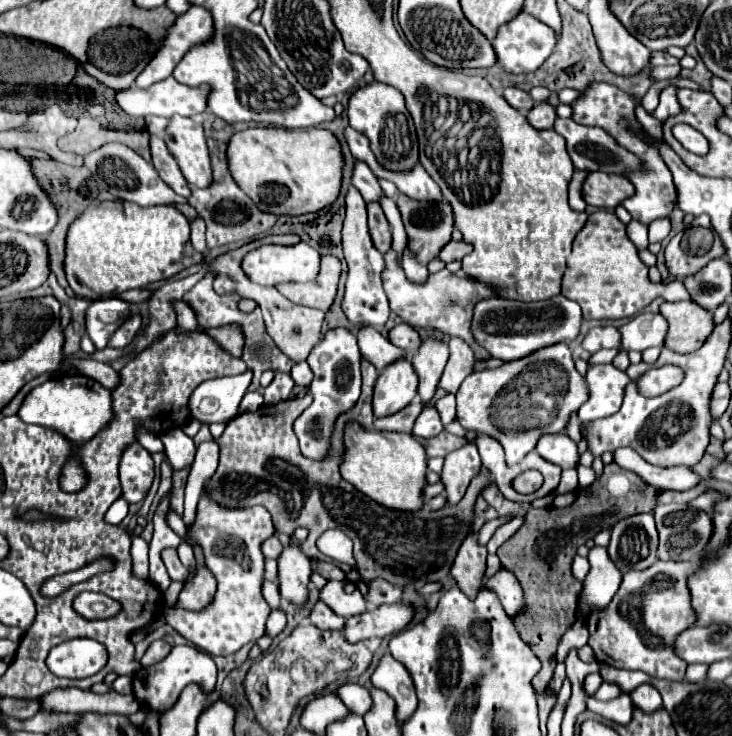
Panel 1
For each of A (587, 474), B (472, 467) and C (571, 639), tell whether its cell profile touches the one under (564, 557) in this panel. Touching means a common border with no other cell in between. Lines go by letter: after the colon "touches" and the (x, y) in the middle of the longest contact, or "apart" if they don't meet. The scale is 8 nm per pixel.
A: touches (586, 487)
B: apart
C: touches (562, 635)

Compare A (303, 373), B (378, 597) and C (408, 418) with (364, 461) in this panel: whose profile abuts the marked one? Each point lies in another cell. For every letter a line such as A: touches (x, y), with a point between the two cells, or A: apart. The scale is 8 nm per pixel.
A: apart
B: apart
C: touches (390, 430)

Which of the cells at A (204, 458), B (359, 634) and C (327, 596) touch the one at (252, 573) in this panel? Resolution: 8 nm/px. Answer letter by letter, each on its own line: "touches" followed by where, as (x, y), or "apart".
A: touches (196, 507)
B: apart
C: apart

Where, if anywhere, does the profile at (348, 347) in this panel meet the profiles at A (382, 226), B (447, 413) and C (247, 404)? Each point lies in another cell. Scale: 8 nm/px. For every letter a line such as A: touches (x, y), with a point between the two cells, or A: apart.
A: apart
B: apart
C: apart

